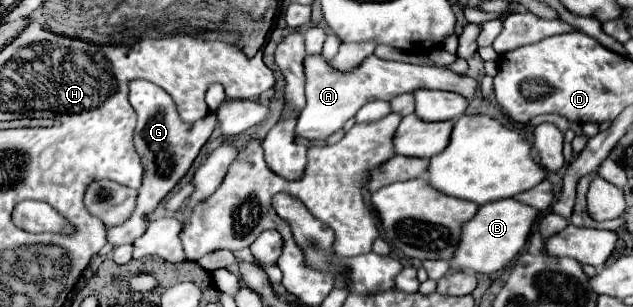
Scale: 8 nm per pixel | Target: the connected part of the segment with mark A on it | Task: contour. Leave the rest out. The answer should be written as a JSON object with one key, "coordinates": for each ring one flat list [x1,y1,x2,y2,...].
{"coordinates":[[307,55,303,61,305,67,305,97,307,105,299,115,297,121,297,137,305,139,327,139,331,133,343,129,343,125,357,115,357,111,375,99,391,101,393,97,401,93,413,93,417,89,441,89,441,91,455,91,467,99,473,99,475,95,475,79,451,73,447,69,439,67,425,67,425,65,411,65,411,63,397,63,379,59,375,55,363,59,359,67,351,69,349,73,337,73,335,67,329,65,329,61,323,55]]}

